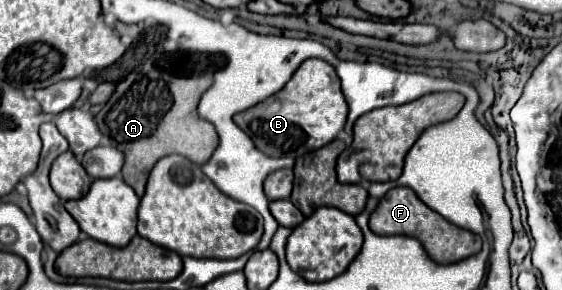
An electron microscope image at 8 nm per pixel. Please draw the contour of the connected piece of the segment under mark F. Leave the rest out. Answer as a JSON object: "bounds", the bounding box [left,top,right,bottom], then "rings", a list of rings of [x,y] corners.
{"bounds":[369,187,481,263],"rings":[[[395,187],[395,189],[387,191],[385,197],[381,199],[379,207],[371,213],[369,227],[377,235],[409,235],[409,237],[419,239],[421,245],[425,247],[427,255],[437,263],[455,263],[459,259],[471,257],[481,251],[479,235],[449,223],[445,217],[441,217],[439,213],[429,209],[409,187]]]}

